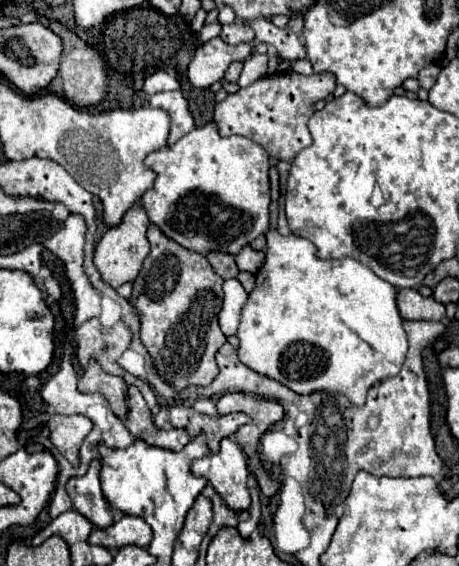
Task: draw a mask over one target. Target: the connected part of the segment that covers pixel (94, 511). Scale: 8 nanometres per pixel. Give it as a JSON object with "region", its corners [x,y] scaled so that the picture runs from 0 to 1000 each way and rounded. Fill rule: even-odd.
{"region":[[[203,813],[194,834],[176,845],[155,845],[146,852],[146,873],[159,883],[159,898],[190,912],[211,933],[237,933],[246,926],[246,905],[224,876],[216,855],[220,816]]]}

